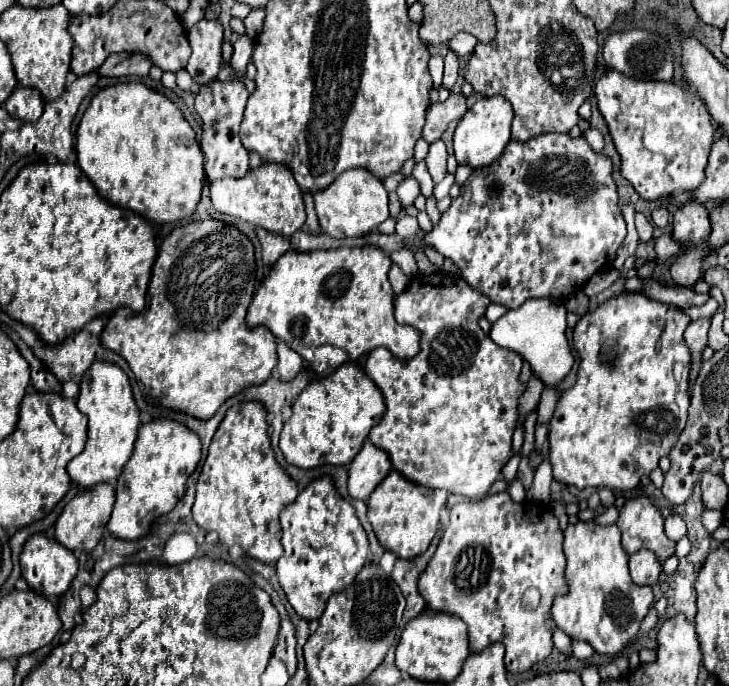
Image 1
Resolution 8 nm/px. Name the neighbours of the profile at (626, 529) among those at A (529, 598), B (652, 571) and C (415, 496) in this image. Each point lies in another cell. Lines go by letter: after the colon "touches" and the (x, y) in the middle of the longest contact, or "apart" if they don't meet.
A: apart
B: touches (651, 552)
C: apart

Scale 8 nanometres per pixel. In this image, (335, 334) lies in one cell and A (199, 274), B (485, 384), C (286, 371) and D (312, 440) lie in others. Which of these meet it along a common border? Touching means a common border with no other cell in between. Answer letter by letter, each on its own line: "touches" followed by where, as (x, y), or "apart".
A: touches (257, 325)
B: touches (405, 324)
C: touches (293, 349)
D: touches (336, 368)

